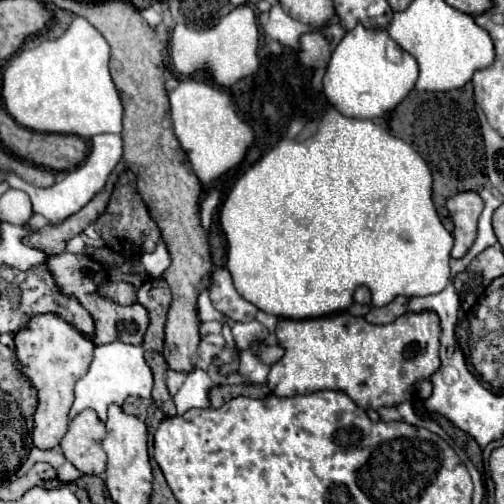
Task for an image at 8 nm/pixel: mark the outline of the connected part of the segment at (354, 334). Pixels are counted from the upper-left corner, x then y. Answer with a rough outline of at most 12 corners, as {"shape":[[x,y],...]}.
{"shape":[[432,312],[280,318],[276,396],[338,390],[364,410],[414,390]]}

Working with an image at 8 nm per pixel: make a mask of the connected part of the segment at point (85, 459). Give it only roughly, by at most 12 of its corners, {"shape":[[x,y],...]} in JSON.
{"shape":[[80,412],[60,446],[82,472],[100,476],[106,454],[104,422]]}

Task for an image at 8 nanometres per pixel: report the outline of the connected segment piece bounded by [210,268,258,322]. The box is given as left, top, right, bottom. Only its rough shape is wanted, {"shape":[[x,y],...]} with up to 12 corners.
{"shape":[[228,270],[212,274],[210,300],[236,322],[254,320],[258,308],[234,288]]}

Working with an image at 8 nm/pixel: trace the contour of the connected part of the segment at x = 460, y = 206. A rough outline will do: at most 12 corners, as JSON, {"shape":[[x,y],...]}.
{"shape":[[478,192],[448,198],[454,222],[452,258],[462,258],[476,240],[484,202]]}

